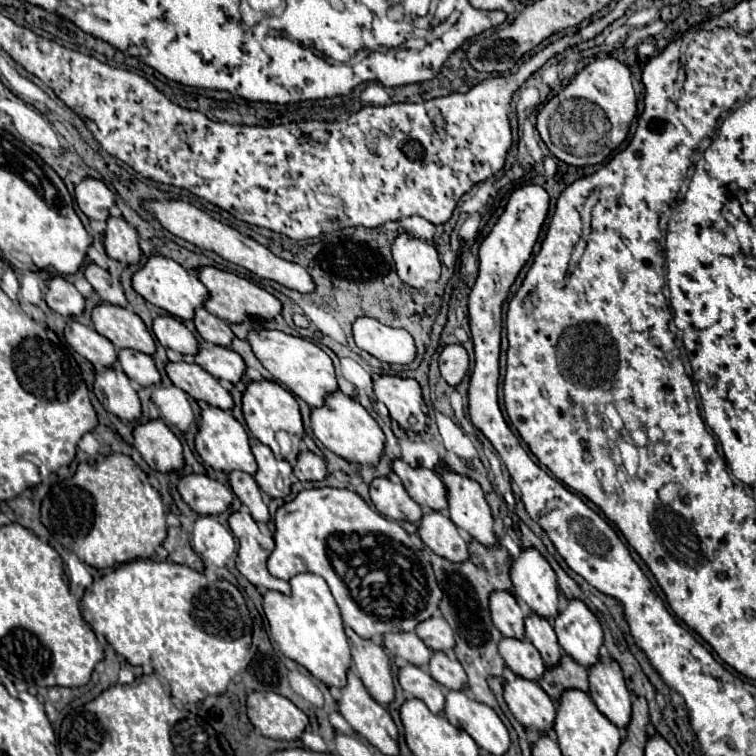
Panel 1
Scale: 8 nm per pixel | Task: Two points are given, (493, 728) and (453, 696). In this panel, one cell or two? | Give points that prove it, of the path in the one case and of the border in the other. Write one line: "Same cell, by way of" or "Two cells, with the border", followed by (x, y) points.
Same cell, by way of (492, 723), (476, 721)

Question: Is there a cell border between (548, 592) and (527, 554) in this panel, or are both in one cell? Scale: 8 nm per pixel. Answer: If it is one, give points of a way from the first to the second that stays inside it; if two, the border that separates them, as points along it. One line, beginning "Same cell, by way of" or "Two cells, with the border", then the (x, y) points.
Same cell, by way of (544, 589)

